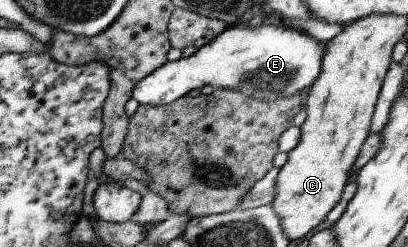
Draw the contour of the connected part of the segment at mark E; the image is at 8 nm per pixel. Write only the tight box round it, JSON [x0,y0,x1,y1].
[131,21,325,105]

